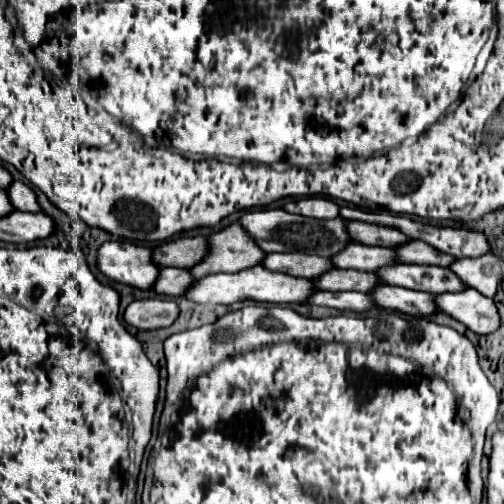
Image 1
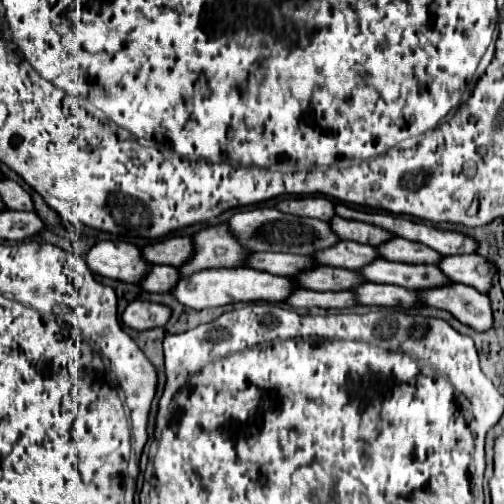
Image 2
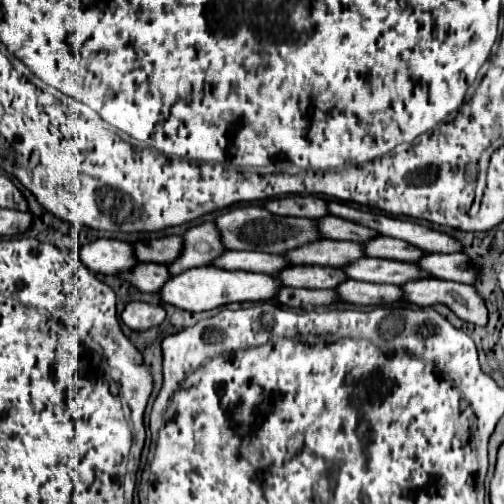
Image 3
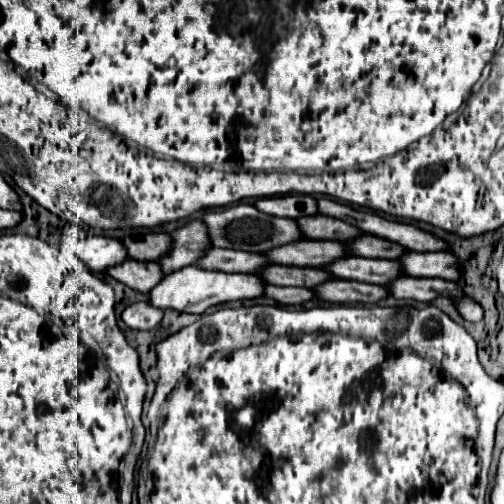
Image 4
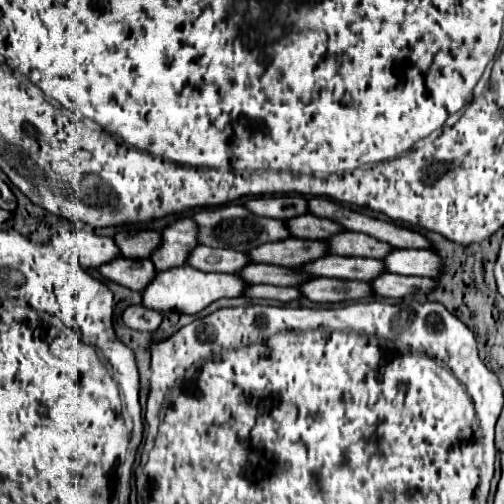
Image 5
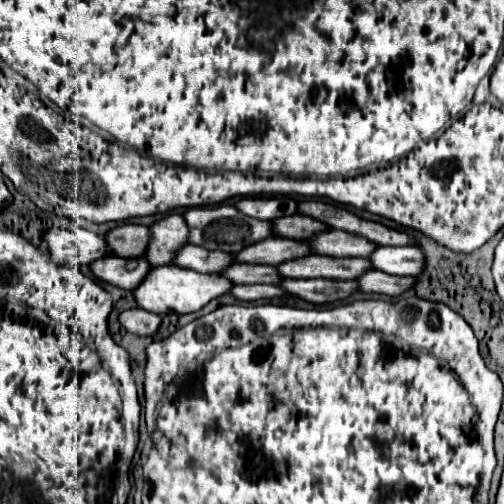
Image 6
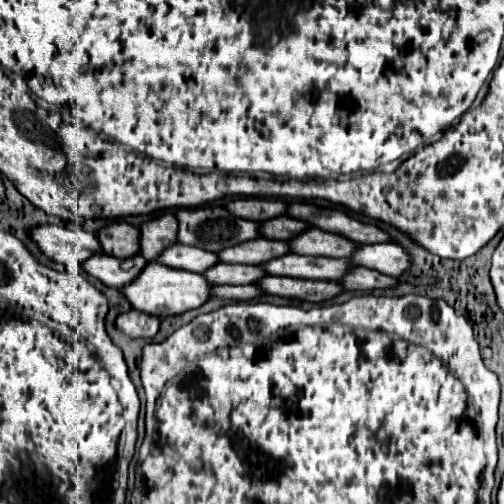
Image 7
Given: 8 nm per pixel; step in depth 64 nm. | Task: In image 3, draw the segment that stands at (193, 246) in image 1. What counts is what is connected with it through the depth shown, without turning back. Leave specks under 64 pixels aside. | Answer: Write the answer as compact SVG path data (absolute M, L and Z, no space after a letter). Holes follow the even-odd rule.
M162 236L134 244L134 254L140 262L172 264L182 254L182 236Z

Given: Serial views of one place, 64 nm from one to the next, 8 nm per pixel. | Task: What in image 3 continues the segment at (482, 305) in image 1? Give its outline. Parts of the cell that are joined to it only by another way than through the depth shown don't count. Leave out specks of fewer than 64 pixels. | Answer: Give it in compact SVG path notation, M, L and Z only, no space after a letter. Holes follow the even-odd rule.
M428 278L428 280L406 284L402 286L402 290L404 290L406 300L418 306L444 304L464 322L470 322L476 326L488 324L486 304L474 286L448 282L440 278Z

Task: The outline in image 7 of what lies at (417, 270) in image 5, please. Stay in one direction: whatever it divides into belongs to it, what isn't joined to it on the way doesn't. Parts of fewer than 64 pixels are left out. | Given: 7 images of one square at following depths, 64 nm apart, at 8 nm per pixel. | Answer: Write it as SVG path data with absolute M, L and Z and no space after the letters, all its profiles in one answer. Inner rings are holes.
M364 244L354 254L352 260L358 266L366 266L378 270L382 274L398 278L400 274L408 272L412 266L412 256L398 244Z

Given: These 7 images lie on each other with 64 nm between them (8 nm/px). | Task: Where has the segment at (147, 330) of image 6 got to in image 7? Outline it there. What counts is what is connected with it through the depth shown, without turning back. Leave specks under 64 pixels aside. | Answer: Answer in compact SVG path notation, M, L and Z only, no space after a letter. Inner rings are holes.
M130 310L116 318L116 326L132 338L154 338L160 326L160 318L138 310Z

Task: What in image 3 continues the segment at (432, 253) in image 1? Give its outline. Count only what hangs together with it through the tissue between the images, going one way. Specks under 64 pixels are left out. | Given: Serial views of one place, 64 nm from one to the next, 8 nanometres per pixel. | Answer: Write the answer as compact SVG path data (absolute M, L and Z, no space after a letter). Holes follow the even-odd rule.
M378 236L370 242L364 244L366 254L368 256L376 256L376 258L388 258L388 260L400 260L400 262L418 262L422 256L426 256L428 252L398 240L398 238L388 238L388 236Z

